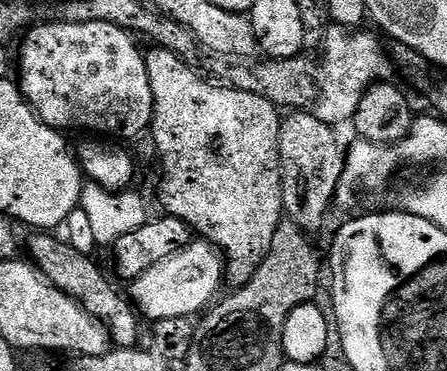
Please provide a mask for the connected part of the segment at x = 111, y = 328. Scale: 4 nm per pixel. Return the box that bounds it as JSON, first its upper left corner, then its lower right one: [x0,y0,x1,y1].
[25,230,139,348]

